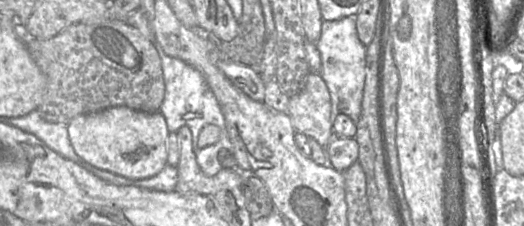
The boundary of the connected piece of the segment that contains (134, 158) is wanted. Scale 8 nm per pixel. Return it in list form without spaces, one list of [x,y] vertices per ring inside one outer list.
[[[116,106],[79,115],[68,124],[68,136],[76,154],[92,166],[132,179],[148,179],[167,165],[165,117],[156,112],[141,112]]]

